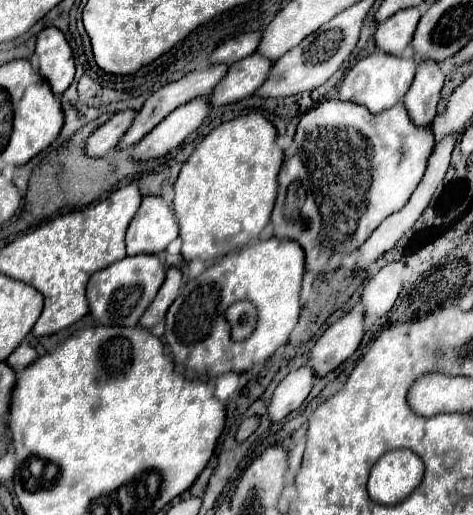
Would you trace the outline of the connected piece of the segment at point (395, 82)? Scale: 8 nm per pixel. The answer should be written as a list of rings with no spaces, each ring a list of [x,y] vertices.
[[[386,53],[368,55],[368,57],[360,59],[346,73],[344,81],[340,83],[340,99],[366,105],[370,109],[370,113],[380,113],[402,101],[402,97],[406,95],[406,91],[412,85],[416,67],[418,67],[418,63],[414,59],[404,59],[404,57],[396,57],[396,55],[386,55]]]

